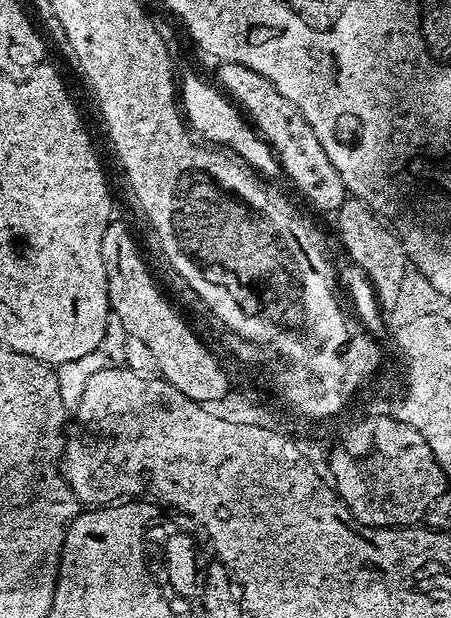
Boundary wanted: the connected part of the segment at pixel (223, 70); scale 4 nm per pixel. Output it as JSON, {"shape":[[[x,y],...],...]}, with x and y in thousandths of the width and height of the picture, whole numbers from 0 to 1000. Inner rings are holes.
{"shape":[[[492,100],[479,108],[479,138],[521,167],[525,176],[548,193],[554,204],[605,243],[608,254],[621,269],[621,280],[696,333],[703,340],[729,350],[745,348],[756,332],[763,330],[769,309],[756,286],[729,259],[725,249],[698,227],[698,217],[661,178],[619,155],[616,149],[588,126],[572,118],[557,117],[519,100]]]}

